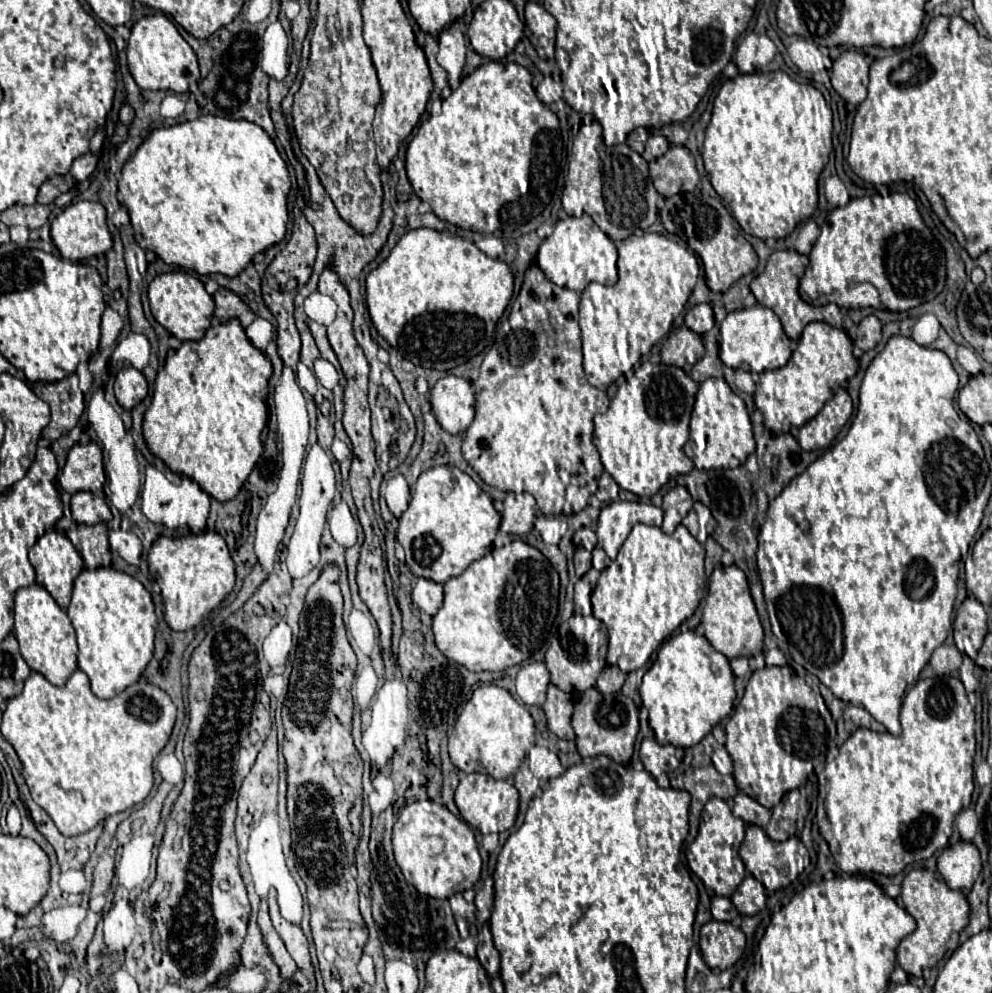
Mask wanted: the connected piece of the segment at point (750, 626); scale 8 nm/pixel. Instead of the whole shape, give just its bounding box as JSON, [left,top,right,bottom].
[702,565,764,659]

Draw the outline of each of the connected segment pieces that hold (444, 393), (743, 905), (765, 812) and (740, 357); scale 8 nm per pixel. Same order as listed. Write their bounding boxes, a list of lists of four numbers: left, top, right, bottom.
[[430,375,474,435],[730,875,766,915],[732,793,772,827],[720,305,792,373]]

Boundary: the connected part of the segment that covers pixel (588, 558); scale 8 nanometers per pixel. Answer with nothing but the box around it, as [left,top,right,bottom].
[574,549,592,577]

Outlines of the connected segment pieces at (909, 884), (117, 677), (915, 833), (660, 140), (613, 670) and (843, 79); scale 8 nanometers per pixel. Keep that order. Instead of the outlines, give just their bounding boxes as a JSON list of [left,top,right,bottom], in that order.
[[896,869,970,977],[66,567,156,699],[816,675,976,875],[644,135,670,161],[596,665,626,693],[830,51,868,105]]

